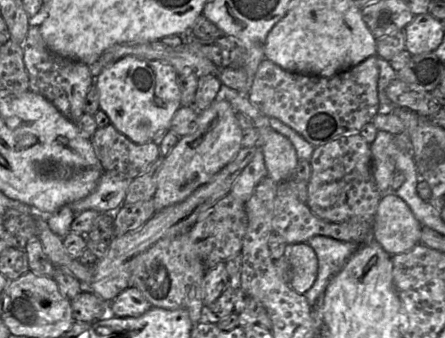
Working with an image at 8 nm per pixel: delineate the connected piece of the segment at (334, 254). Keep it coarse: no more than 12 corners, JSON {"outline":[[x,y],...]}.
{"outline":[[322,235],[307,243],[318,258],[316,280],[304,293],[314,306],[332,277],[362,244]]}

